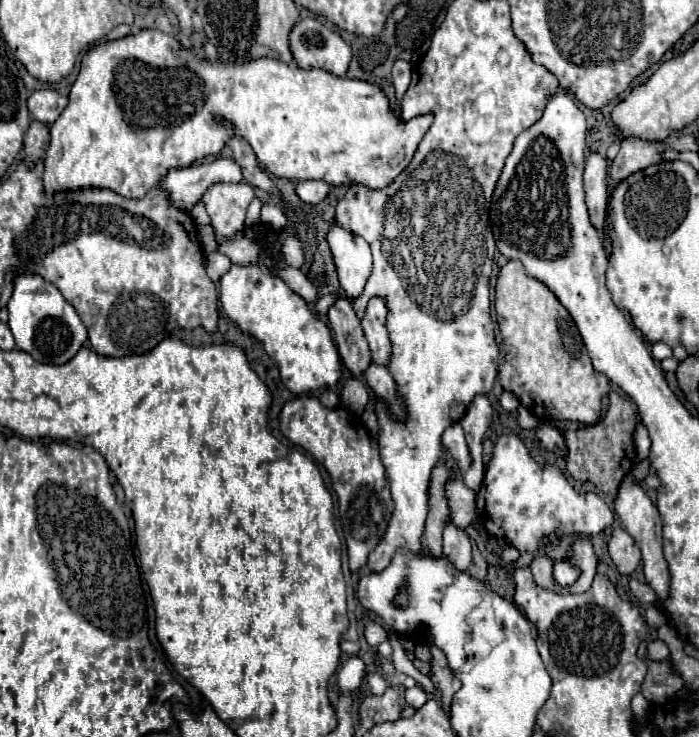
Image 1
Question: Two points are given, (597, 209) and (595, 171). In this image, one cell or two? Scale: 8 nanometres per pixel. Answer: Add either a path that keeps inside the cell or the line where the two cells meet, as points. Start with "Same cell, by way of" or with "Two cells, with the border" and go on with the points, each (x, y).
Same cell, by way of (598, 190)

